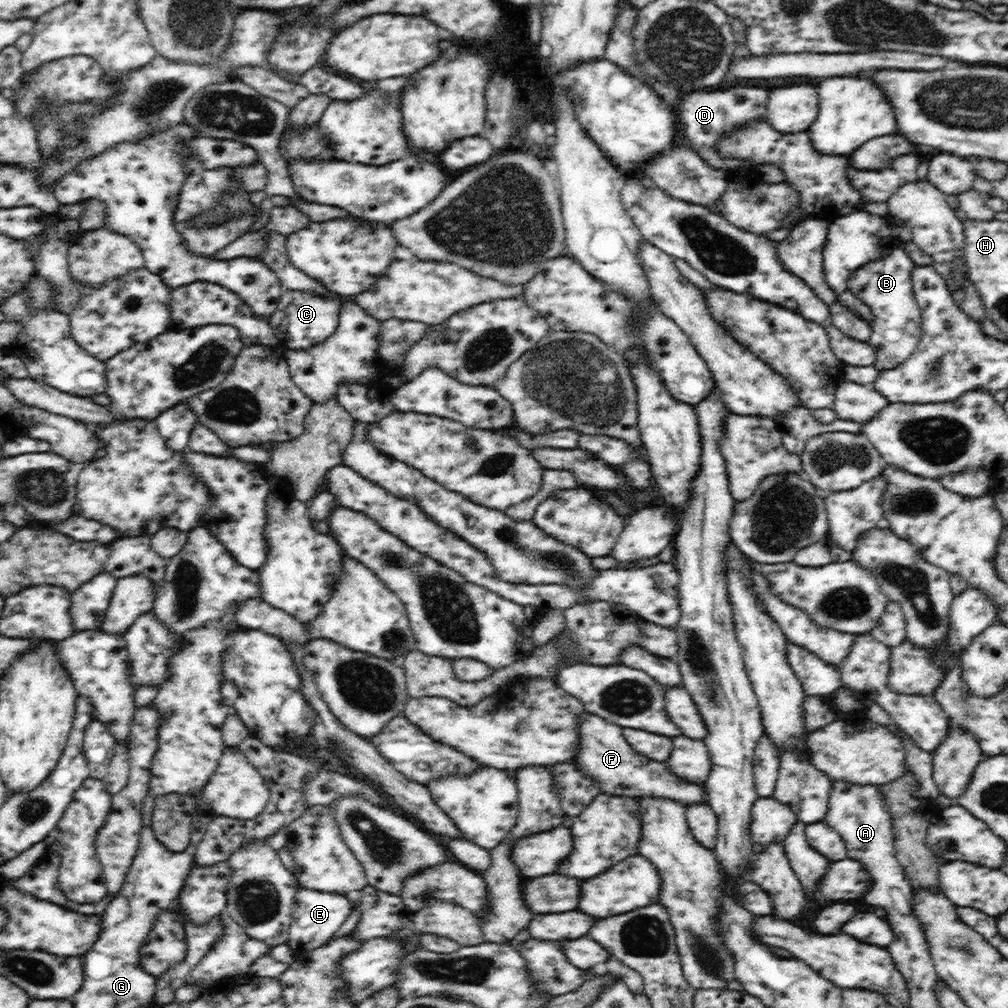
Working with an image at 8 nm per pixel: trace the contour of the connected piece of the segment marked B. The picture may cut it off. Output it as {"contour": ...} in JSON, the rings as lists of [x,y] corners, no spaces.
{"contour":[[[895,248],[888,256],[869,262],[849,276],[849,289],[872,311],[871,335],[868,342],[875,348],[874,368],[890,370],[902,364],[922,336],[921,314],[913,293],[912,270],[915,262],[902,249]]]}

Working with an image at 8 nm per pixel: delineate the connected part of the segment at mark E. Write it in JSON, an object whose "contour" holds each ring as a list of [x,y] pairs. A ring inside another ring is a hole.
{"contour":[[[299,888],[293,905],[291,928],[287,945],[295,953],[313,951],[327,944],[332,936],[340,930],[353,910],[354,905],[346,895],[338,895],[328,892],[314,892],[313,889]]]}

